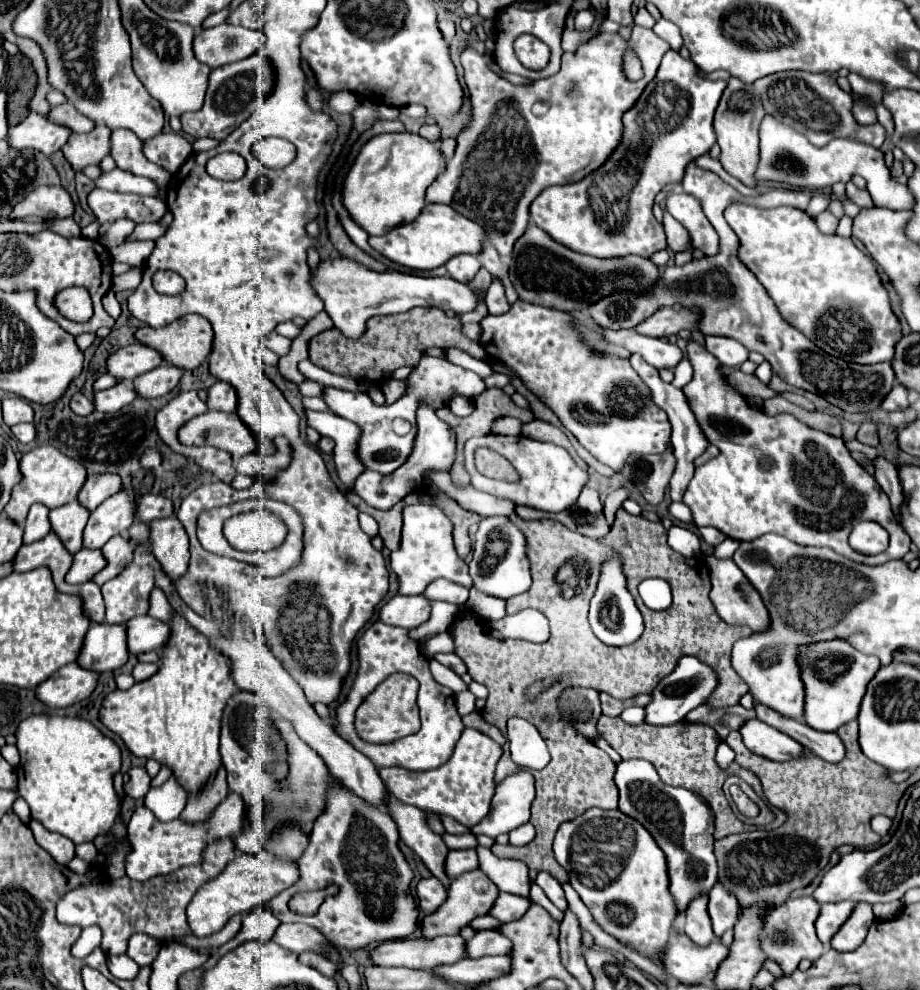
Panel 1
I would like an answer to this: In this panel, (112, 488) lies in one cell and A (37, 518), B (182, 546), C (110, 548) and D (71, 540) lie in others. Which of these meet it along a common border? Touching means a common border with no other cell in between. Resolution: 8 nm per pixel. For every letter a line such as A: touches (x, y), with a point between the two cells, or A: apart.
A: apart
B: apart
C: apart
D: touches (83, 505)

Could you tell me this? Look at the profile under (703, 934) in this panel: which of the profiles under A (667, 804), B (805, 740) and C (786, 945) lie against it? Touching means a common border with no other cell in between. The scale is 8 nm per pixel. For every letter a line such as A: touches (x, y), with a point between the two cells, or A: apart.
A: touches (693, 899)
B: apart
C: apart

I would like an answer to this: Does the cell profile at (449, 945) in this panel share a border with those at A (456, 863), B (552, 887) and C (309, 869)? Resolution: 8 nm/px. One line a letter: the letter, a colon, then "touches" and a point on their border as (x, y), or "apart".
A: apart
B: apart
C: touches (388, 940)

